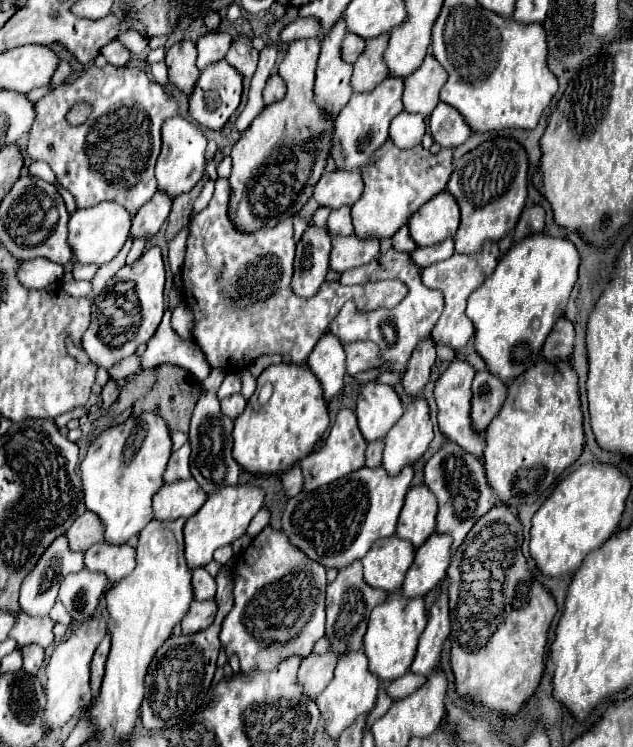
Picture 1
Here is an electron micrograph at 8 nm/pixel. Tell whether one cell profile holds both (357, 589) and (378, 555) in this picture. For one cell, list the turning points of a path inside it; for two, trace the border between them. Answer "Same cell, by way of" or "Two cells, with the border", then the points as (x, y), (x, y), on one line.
Two cells, with the border (360, 561), (360, 563), (363, 565), (363, 580), (365, 580), (365, 582), (369, 584), (370, 587), (385, 591), (388, 594)

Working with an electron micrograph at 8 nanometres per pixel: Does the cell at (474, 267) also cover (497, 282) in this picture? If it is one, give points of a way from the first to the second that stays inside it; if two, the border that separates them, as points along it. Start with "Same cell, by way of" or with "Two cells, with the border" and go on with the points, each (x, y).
Two cells, with the border (474, 338), (475, 327), (473, 321), (466, 315), (467, 300), (493, 274), (502, 255)

